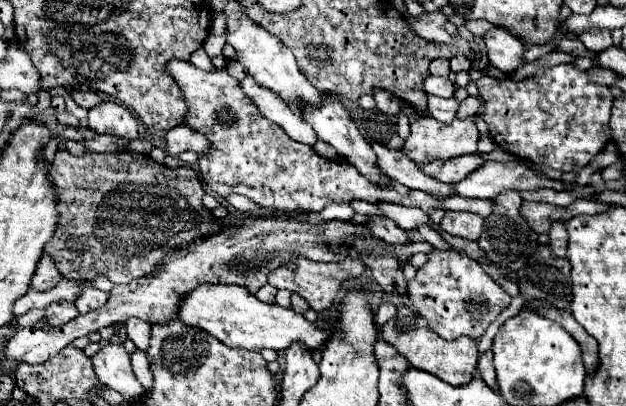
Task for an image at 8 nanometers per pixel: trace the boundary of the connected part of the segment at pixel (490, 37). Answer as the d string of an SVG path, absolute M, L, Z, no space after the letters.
M493 27L483 33L483 41L487 47L487 57L499 71L517 69L521 65L521 55L525 51L525 45L513 37L507 29Z

